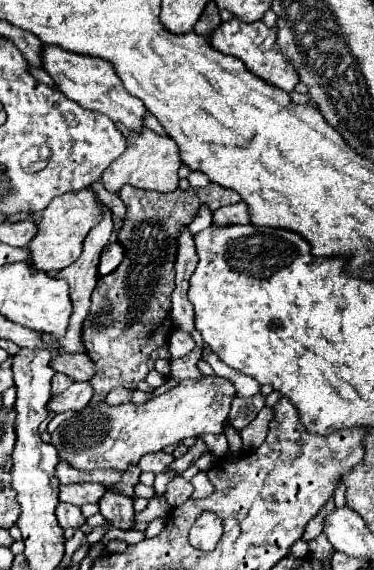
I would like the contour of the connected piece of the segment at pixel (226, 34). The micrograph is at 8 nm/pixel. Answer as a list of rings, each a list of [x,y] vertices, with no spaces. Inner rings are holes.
[[[232,19],[222,23],[212,35],[210,35],[210,45],[226,55],[234,55],[238,59],[244,61],[244,65],[260,79],[264,79],[266,83],[292,93],[294,85],[298,83],[298,75],[294,73],[294,69],[290,65],[286,65],[286,59],[282,57],[282,53],[278,53],[274,49],[274,41],[276,41],[276,27],[266,27],[262,21],[258,23],[242,23],[240,19]]]

